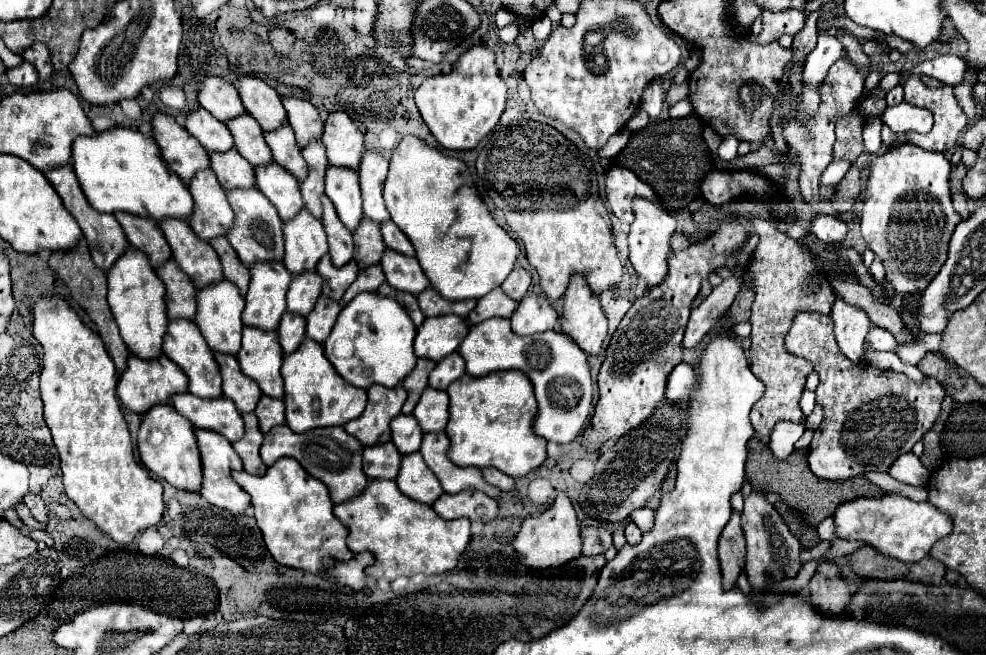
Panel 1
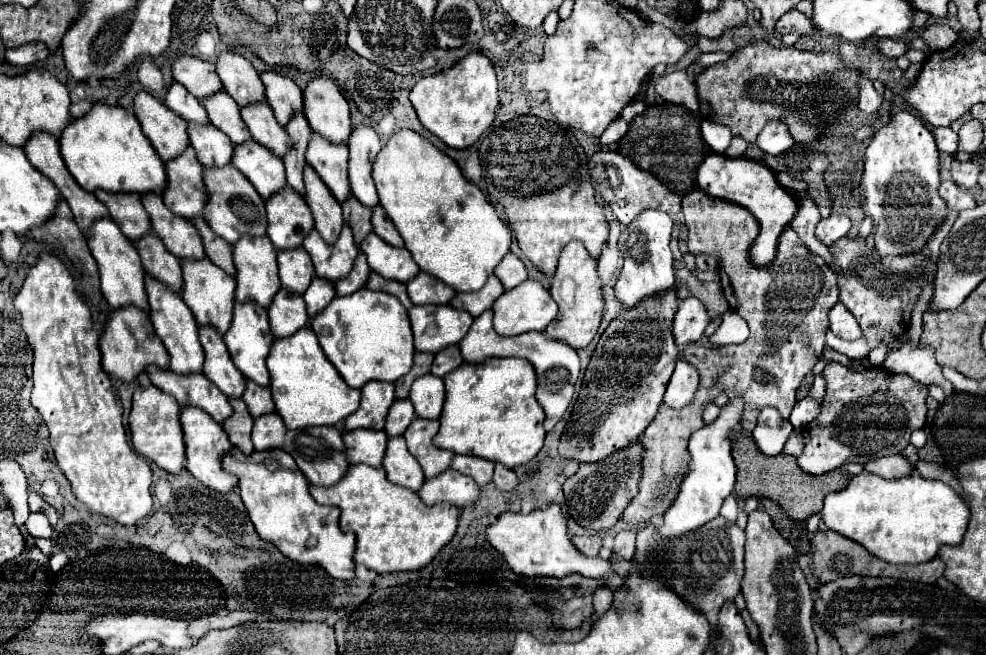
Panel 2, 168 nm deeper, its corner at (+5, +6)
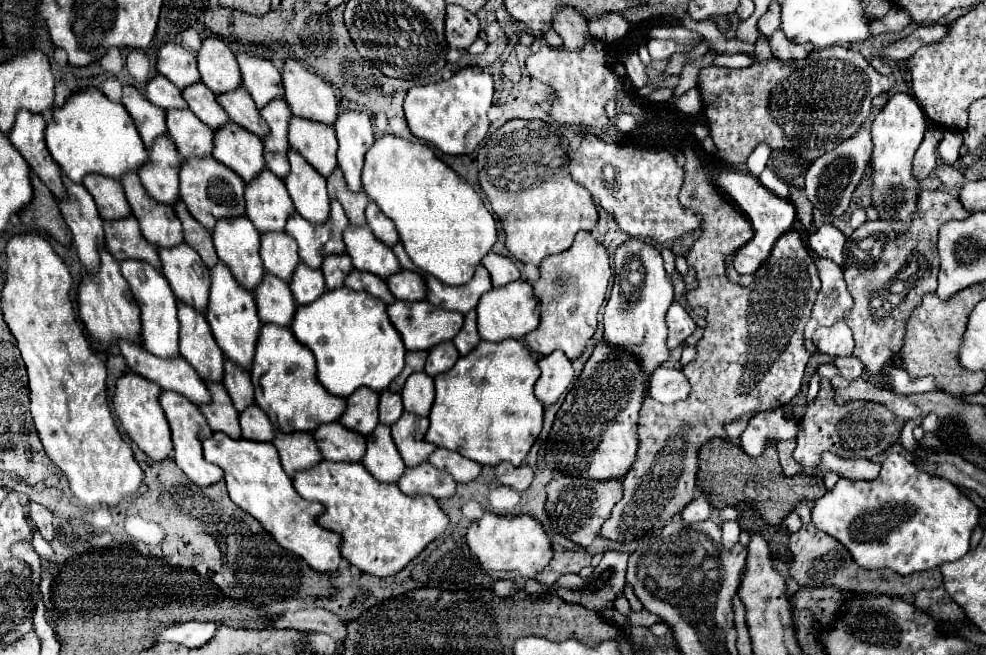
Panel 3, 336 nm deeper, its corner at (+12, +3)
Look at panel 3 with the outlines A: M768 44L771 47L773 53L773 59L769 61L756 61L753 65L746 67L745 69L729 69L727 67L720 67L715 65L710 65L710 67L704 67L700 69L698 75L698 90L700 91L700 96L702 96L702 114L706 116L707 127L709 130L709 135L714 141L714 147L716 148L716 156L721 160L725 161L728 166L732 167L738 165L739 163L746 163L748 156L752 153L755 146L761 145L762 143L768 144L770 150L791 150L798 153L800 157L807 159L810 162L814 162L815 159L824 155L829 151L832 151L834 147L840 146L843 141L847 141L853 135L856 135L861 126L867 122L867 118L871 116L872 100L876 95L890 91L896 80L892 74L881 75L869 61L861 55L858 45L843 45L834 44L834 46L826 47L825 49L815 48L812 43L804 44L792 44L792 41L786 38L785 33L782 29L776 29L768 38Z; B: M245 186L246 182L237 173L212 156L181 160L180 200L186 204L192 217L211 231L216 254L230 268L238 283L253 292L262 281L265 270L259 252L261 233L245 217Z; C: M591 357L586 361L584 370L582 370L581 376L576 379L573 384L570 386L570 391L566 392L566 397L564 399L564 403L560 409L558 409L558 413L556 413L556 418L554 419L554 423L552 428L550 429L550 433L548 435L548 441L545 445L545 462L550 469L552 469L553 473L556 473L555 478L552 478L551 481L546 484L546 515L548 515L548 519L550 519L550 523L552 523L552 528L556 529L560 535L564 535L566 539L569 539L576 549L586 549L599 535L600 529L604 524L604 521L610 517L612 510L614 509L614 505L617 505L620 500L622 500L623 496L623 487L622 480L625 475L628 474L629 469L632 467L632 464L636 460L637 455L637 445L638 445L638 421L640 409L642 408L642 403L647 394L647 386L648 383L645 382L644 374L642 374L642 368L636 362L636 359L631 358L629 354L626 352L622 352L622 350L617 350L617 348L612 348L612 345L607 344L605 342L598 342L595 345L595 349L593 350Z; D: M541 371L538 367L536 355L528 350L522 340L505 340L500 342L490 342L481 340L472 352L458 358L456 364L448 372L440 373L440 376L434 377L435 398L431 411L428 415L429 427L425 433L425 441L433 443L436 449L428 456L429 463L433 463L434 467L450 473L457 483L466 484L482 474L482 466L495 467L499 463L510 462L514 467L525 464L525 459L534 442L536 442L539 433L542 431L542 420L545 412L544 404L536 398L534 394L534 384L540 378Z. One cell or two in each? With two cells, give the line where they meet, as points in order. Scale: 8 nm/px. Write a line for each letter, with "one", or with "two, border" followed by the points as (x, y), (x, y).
A: two, border (815, 49), (803, 58), (790, 60), (773, 58)
B: two, border (244, 216), (223, 217), (215, 223), (211, 232)
C: two, border (558, 475), (579, 476), (594, 480), (609, 480), (613, 478), (621, 480)
D: two, border (436, 447), (440, 446), (457, 451), (463, 456), (483, 465)

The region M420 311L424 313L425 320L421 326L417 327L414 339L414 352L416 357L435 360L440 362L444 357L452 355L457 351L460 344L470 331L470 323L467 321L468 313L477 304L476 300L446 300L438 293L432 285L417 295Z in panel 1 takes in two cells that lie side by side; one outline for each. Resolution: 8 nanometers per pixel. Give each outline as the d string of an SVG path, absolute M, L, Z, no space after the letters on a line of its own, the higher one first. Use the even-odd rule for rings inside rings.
M432 285L417 295L420 311L425 317L445 316L447 314L457 314L467 319L468 313L477 304L476 300L446 300L438 293Z
M457 314L425 317L424 323L417 327L414 339L416 357L440 362L457 351L470 326L467 319Z

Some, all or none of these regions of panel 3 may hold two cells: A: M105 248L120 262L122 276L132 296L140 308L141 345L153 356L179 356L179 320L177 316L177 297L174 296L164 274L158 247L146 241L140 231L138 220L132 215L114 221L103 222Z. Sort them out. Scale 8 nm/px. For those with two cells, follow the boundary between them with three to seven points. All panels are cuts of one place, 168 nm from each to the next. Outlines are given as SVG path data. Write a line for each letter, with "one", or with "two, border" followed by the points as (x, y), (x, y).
A: two, border (120, 262), (125, 259), (144, 260), (160, 271)

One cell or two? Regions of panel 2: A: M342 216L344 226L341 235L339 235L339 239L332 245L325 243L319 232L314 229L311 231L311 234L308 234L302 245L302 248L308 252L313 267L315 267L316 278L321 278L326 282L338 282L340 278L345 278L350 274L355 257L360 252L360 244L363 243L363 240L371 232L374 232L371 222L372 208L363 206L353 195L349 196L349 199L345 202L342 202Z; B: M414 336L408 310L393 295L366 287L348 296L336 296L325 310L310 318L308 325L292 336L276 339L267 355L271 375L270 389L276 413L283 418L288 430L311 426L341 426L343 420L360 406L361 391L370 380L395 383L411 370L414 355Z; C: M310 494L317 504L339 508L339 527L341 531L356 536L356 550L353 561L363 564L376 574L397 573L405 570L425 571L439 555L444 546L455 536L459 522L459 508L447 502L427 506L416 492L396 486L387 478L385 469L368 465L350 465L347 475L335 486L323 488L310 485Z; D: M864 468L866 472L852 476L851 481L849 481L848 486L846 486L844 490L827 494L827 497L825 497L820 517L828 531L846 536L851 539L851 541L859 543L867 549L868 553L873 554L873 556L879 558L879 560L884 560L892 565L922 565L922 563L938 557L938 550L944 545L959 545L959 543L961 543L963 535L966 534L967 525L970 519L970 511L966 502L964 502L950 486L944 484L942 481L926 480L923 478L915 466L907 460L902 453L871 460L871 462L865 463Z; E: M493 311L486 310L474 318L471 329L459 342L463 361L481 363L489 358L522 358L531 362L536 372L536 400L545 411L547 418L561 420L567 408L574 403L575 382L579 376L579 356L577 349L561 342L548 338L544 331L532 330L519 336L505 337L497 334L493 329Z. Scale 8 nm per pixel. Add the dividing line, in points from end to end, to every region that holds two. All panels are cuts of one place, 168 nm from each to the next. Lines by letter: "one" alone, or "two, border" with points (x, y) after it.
A: two, border (344, 225), (347, 224), (349, 226), (353, 241), (359, 247)
B: two, border (307, 325), (315, 334), (322, 352), (339, 376), (352, 388), (359, 389)
C: one
D: two, border (915, 468), (910, 474), (899, 479), (886, 479), (868, 470), (866, 471)
E: one

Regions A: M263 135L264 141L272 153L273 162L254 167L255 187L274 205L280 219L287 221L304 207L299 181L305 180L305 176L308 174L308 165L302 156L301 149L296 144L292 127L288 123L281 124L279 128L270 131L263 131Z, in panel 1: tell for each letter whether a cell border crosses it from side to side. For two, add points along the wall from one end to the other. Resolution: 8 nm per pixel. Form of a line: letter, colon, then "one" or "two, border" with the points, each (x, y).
A: two, border (273, 161), (279, 163), (299, 180)

